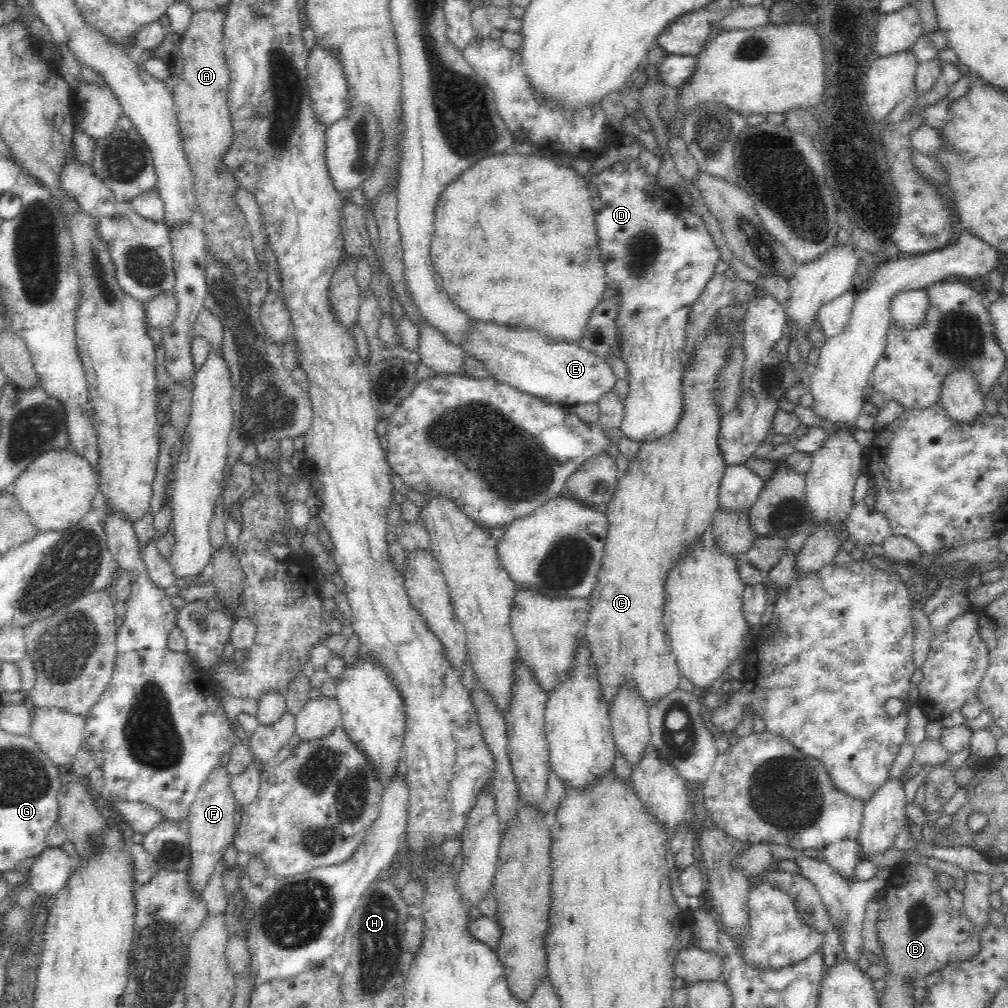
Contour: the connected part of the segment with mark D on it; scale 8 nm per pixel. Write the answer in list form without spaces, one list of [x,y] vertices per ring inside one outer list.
[[[634,158],[614,162],[590,179],[591,205],[596,218],[596,236],[600,261],[604,265],[607,283],[617,291],[618,303],[615,318],[619,358],[628,371],[628,393],[624,398],[622,434],[640,442],[657,439],[673,429],[681,415],[683,396],[682,352],[686,350],[688,314],[692,304],[707,290],[720,264],[721,254],[708,234],[704,220],[693,209],[681,205],[676,193],[660,186],[658,176],[648,174]]]

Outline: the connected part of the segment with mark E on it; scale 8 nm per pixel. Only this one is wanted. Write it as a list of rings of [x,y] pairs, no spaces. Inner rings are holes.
[[[470,318],[459,347],[461,352],[480,360],[490,377],[544,401],[556,401],[570,407],[597,402],[605,392],[614,389],[617,379],[604,359],[579,343],[557,341],[524,325]]]

